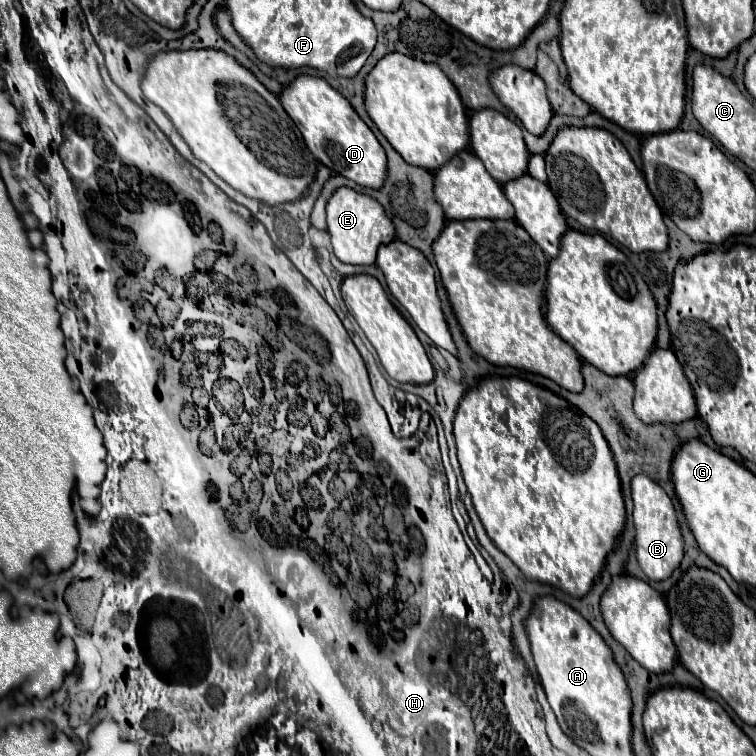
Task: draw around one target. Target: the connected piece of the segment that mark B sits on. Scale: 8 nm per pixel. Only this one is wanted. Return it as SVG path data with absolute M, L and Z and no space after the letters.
M637 474L631 480L633 496L633 522L635 522L635 556L641 570L649 580L665 580L683 558L683 538L677 524L675 508L667 492L645 474Z

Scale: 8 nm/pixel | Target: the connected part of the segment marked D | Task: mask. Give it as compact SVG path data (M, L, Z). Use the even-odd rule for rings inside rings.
M303 74L281 90L279 102L319 162L331 168L331 172L337 172L361 186L381 188L381 180L385 180L385 150L369 126L357 116L357 112L353 112L351 104L335 88L331 88L323 78Z

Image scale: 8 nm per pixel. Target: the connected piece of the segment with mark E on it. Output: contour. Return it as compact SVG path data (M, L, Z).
M347 186L337 188L327 202L327 232L331 234L335 256L347 264L373 264L377 248L393 242L395 238L393 222L387 218L381 204Z

